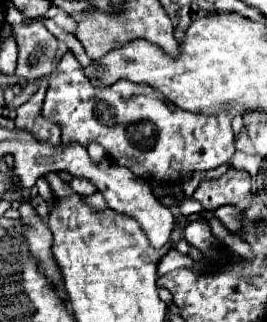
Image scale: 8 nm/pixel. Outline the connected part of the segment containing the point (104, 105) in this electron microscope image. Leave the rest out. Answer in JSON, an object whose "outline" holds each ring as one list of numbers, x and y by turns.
{"outline":[[68,50,62,60,58,62,56,70,50,74,50,86,42,106,42,118,52,120,62,130,62,144,82,144,88,146,90,142,98,142,108,158,112,158,118,166,126,166,140,178,146,180,160,180,160,182,178,182,192,172,210,170,224,162,228,162,236,148,234,148,234,132,232,132,232,116,228,112,220,112,216,116,196,116,192,112,184,112,176,108,176,104,168,104,156,88,146,84,132,84,128,80,118,80,112,86,96,88,88,76,84,76,84,68,76,60,76,56]]}

